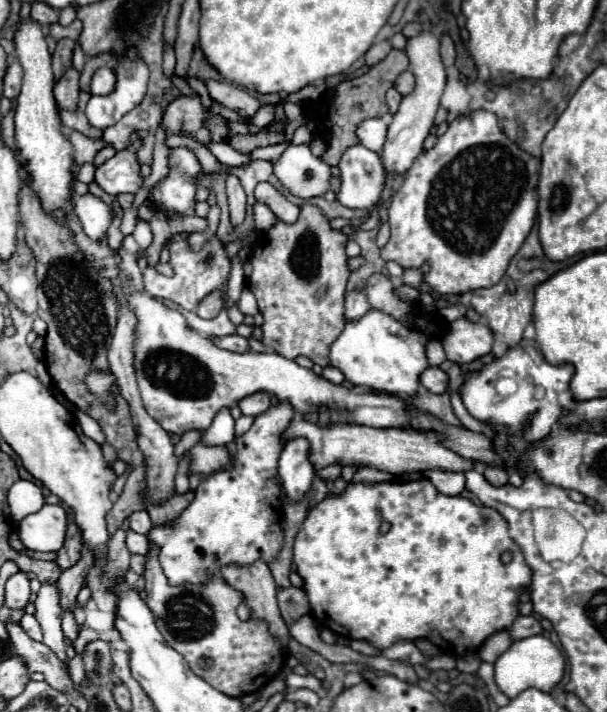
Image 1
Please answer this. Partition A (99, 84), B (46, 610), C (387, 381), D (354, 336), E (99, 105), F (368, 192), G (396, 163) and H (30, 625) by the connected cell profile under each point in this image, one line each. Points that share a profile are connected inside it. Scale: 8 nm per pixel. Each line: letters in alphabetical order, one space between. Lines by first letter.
A
B
C D
E
F
G
H

